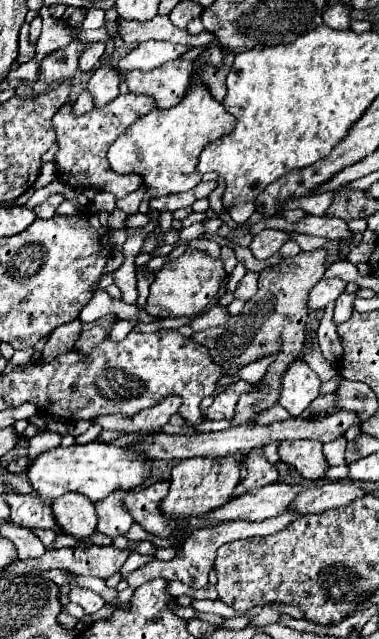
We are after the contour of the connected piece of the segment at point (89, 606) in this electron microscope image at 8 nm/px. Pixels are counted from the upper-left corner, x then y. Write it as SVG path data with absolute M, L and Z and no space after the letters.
M71 587L71 593L69 593L69 601L81 605L85 609L85 613L95 613L99 611L103 605L105 605L105 599L93 591L87 591L87 589L81 589L81 587Z

